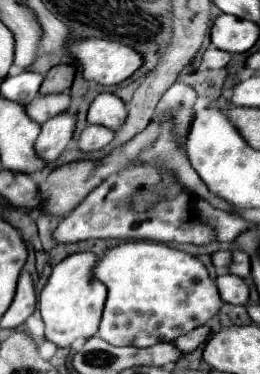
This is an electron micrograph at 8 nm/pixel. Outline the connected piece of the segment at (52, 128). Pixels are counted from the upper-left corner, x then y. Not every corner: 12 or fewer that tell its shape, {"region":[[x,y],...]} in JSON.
{"region":[[74,110],[44,122],[36,154],[52,164],[72,140]]}

